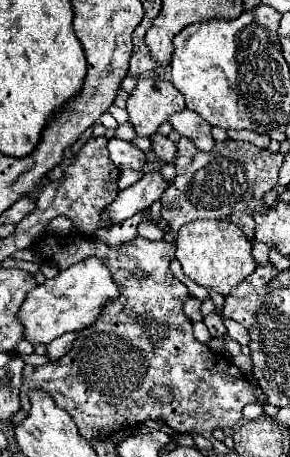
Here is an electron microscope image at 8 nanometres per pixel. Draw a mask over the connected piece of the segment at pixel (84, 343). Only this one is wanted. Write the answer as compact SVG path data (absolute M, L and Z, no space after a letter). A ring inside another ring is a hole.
M73 233L73 237L67 235L67 237L63 239L63 245L61 245L61 243L51 245L51 239L41 239L41 245L43 245L43 251L39 251L39 253L47 259L47 265L55 267L57 271L63 271L63 269L67 269L67 267L71 267L71 265L83 261L83 259L89 259L89 257L99 257L99 259L103 259L103 261L107 263L109 271L111 271L111 277L115 279L115 285L119 287L119 297L113 299L111 303L103 305L103 311L99 313L99 319L97 319L91 327L79 331L79 335L77 335L77 339L75 339L71 351L69 351L65 357L61 357L61 359L55 361L55 363L41 365L41 367L25 365L25 369L23 369L23 387L21 387L23 411L29 411L29 407L31 407L31 405L29 405L31 401L29 401L29 395L27 395L27 393L33 391L33 389L43 389L49 397L53 397L53 401L55 401L57 407L65 409L65 411L73 417L73 421L75 421L77 427L79 427L79 433L81 433L87 441L101 439L101 437L109 437L109 435L113 435L113 433L117 433L117 431L121 431L121 429L125 429L125 427L141 425L141 423L145 423L147 419L163 419L163 421L165 421L171 429L175 429L177 433L199 433L199 435L203 435L205 439L213 441L213 435L211 435L213 429L225 429L225 427L235 425L235 423L241 419L241 411L243 411L243 407L245 407L247 403L255 403L255 401L267 403L267 397L263 395L263 391L261 391L259 387L253 387L253 385L245 379L245 375L241 373L241 369L235 367L235 365L231 363L231 359L227 359L227 357L223 357L223 355L215 355L205 343L199 343L199 341L193 337L193 323L191 323L191 321L183 315L183 311L181 311L181 303L183 303L183 299L189 295L189 293L187 293L187 287L185 287L179 279L175 279L173 273L171 273L171 269L169 269L171 261L175 259L175 245L171 245L171 243L167 243L167 241L147 241L147 239L143 239L143 237L137 237L137 239L133 239L133 241L125 243L125 245L109 247L109 245L97 241L93 235L87 235L87 233ZM135 269L147 273L147 277L135 279L135 275L133 275Z

